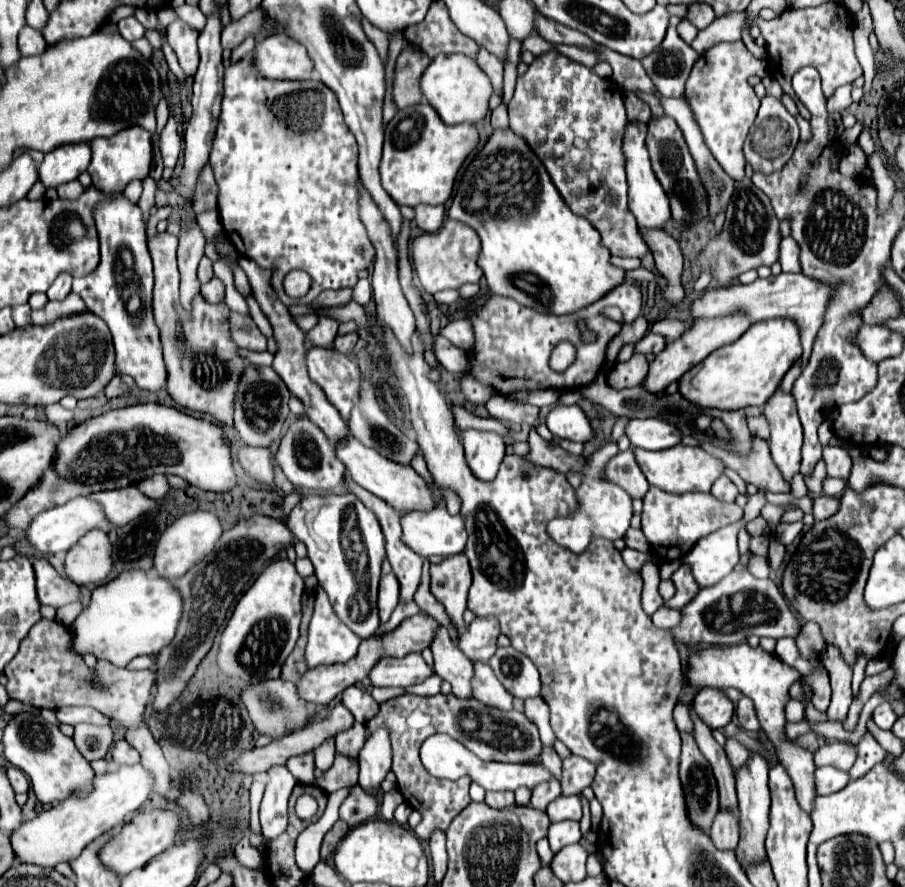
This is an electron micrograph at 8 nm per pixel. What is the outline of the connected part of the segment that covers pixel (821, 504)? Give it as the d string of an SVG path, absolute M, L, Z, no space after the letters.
M828 495L814 497L814 519L816 521L822 521L822 519L832 517L838 509L840 509L840 499L828 497Z

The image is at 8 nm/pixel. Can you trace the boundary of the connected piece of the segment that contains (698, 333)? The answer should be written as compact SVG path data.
M730 315L730 317L724 317L724 319L712 319L712 321L694 323L694 327L690 331L686 331L686 335L682 335L680 339L668 343L668 347L656 355L656 359L650 363L650 369L648 369L648 373L646 373L646 377L642 381L642 387L646 391L660 393L670 383L678 381L680 375L684 375L684 371L690 371L696 363L704 361L712 351L736 341L748 327L750 327L750 323L742 315Z

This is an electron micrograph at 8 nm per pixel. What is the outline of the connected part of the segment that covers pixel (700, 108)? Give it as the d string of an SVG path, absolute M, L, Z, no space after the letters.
M734 41L734 43L718 43L716 47L702 53L690 73L690 79L686 81L684 97L692 107L696 121L700 123L706 145L710 147L712 155L722 165L722 169L734 181L740 181L744 177L746 159L742 153L742 143L760 107L760 99L756 97L752 85L748 83L750 75L764 77L766 65L758 61L742 41Z

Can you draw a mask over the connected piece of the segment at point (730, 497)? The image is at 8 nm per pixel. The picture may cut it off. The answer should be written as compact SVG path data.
M722 475L722 477L718 477L716 481L714 481L714 485L712 485L712 491L710 491L712 495L716 495L718 499L722 499L722 501L734 501L736 499L736 495L738 495L738 489L736 489L736 485L726 477L726 475Z

